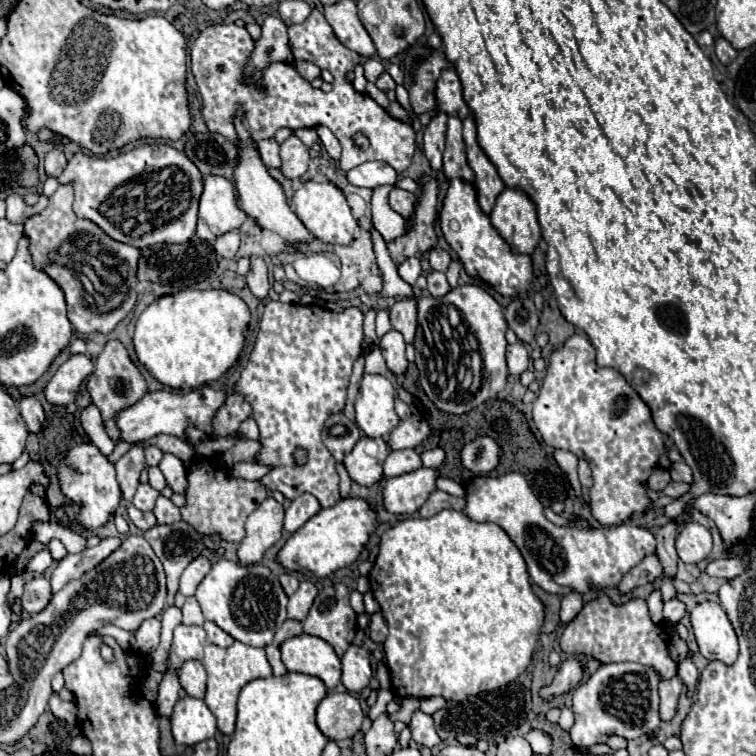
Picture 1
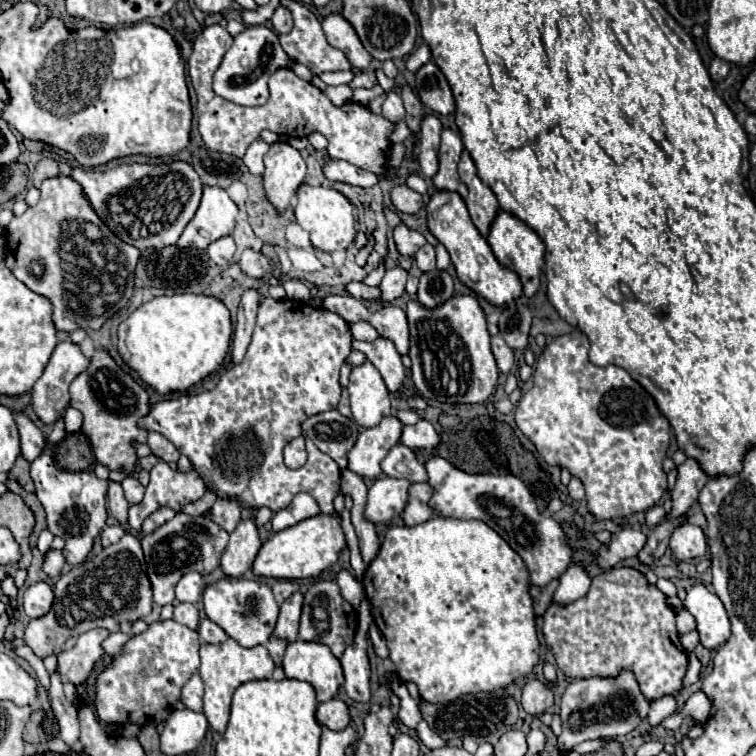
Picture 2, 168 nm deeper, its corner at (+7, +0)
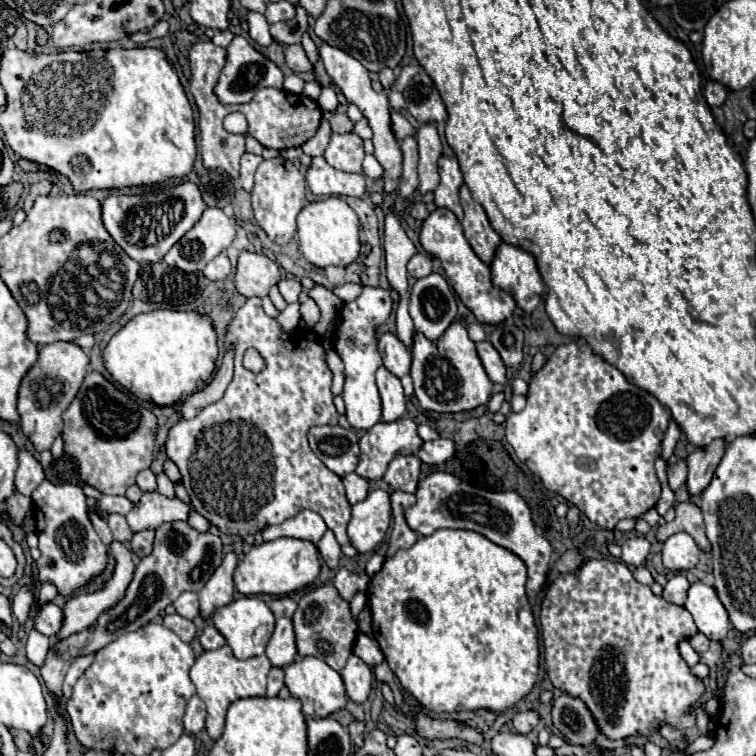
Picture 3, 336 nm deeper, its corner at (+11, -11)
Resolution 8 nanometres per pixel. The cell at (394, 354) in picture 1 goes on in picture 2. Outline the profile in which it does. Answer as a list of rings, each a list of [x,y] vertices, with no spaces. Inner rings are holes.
[[[377,338],[373,342],[353,340],[351,348],[363,352],[375,364],[375,368],[381,372],[389,392],[395,394],[395,398],[401,398],[399,388],[403,386],[403,380],[405,380],[405,368],[401,364],[401,356],[395,350],[393,342],[385,340],[385,338]]]

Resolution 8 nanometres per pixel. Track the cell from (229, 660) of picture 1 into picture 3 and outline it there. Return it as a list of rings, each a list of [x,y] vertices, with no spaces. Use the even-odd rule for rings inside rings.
[[[225,645],[215,651],[205,651],[201,657],[197,657],[195,665],[191,667],[191,681],[197,687],[197,695],[203,699],[207,705],[207,723],[205,729],[211,739],[219,739],[225,727],[227,707],[241,699],[241,697],[263,697],[267,691],[267,673],[271,669],[271,661],[261,655],[261,657],[251,657],[251,659],[237,659],[231,649]]]

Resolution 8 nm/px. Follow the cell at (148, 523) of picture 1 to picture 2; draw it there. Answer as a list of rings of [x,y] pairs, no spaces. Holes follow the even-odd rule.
[[[159,460],[157,466],[151,470],[151,482],[145,490],[145,498],[135,508],[129,508],[129,524],[131,528],[139,530],[143,520],[163,506],[180,512],[185,504],[199,500],[205,490],[207,488],[195,470],[183,474],[171,470],[167,462]]]

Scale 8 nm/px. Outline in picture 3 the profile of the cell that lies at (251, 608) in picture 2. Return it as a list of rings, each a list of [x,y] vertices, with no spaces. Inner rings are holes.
[[[239,597],[229,605],[215,609],[215,613],[211,615],[211,623],[227,639],[227,645],[233,649],[237,659],[249,659],[265,653],[265,645],[275,627],[275,617],[261,597]]]

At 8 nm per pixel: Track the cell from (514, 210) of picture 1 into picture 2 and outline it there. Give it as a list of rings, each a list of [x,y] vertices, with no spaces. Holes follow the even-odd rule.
[[[499,210],[495,222],[491,224],[491,232],[487,236],[487,242],[489,242],[495,258],[519,276],[519,280],[523,284],[523,294],[531,298],[541,286],[541,270],[543,270],[543,264],[545,264],[545,260],[543,260],[543,256],[545,256],[543,240],[527,224],[523,224],[519,218]]]

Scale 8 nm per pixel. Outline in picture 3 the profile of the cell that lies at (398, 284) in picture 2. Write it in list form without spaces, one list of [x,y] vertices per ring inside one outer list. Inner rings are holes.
[[[363,287],[363,293],[355,301],[345,303],[343,309],[339,311],[343,323],[337,329],[335,351],[341,355],[345,363],[345,389],[343,389],[343,399],[347,407],[345,415],[351,427],[359,431],[367,431],[369,427],[381,421],[381,397],[375,385],[375,371],[381,367],[381,357],[375,347],[377,341],[375,329],[391,315],[391,309],[393,309],[393,299],[389,295],[389,289]]]

